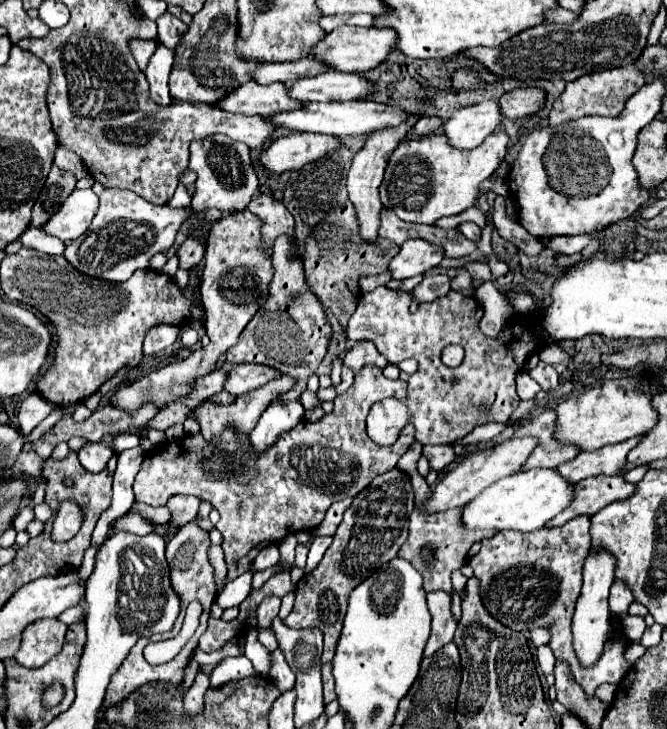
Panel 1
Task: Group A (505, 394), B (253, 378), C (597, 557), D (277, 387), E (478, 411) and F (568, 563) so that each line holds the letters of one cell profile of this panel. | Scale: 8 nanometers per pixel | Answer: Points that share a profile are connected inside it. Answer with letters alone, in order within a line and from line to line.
A E
B
C
D
F

